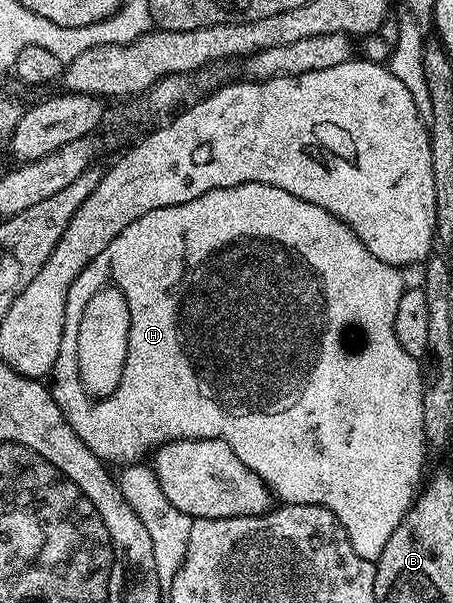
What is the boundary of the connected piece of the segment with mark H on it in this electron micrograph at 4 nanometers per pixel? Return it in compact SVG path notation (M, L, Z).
M242 183L238 187L214 189L198 195L196 199L190 199L190 203L182 203L174 207L162 207L161 209L150 211L146 215L142 215L138 220L130 222L126 227L126 231L122 231L119 238L112 242L112 246L114 247L112 253L112 273L116 273L116 277L120 277L120 291L125 296L126 303L129 305L129 347L126 351L124 370L120 375L119 384L115 387L120 392L120 407L116 405L116 401L110 400L110 407L100 409L100 400L98 399L98 407L96 409L88 409L89 394L83 391L83 387L79 381L79 365L76 362L76 334L79 331L80 313L83 311L87 301L95 295L94 285L90 285L90 283L95 283L99 289L118 289L118 279L108 277L108 275L104 277L104 269L89 269L86 266L86 270L88 270L86 275L90 275L90 277L84 277L78 285L72 285L70 287L68 298L66 299L66 323L64 324L62 351L58 355L58 359L54 363L50 374L52 394L60 404L62 415L68 420L70 427L78 435L78 439L88 441L90 437L88 433L104 433L104 435L110 435L113 429L126 426L122 421L122 415L120 413L128 413L128 409L140 409L140 413L132 413L132 417L140 417L140 421L148 421L148 417L152 417L152 421L160 421L160 429L164 429L164 433L197 433L198 439L222 439L232 448L234 455L238 455L238 459L242 463L246 463L246 467L250 467L250 471L254 471L263 479L265 485L268 486L269 490L281 502L295 503L297 505L325 505L339 519L340 526L346 531L346 535L350 539L354 551L358 551L358 555L362 559L374 563L380 558L386 539L390 539L392 531L399 527L400 522L404 519L404 514L408 512L414 500L412 488L415 487L416 480L420 477L420 467L424 463L424 445L426 446L424 424L422 423L422 411L424 410L422 407L422 391L424 390L424 381L420 377L420 361L415 357L411 357L409 353L401 353L398 335L394 335L394 311L398 311L398 299L402 299L406 288L404 277L400 274L403 272L397 266L382 263L377 257L370 255L370 251L366 251L364 244L356 238L352 228L345 221L339 221L337 217L330 215L330 211L326 211L317 205L306 203L306 199L298 199L296 195L290 195L290 191L282 191L278 187L263 185L262 183Z

